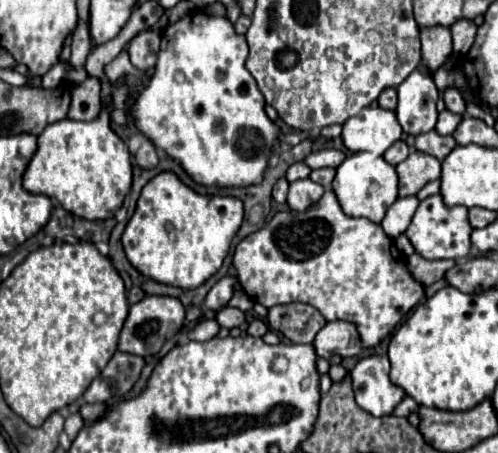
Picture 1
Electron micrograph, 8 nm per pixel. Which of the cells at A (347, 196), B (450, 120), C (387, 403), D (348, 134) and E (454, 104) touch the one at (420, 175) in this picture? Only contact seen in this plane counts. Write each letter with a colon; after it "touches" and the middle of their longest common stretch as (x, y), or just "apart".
A: touches (398, 181)
B: apart
C: apart
D: apart
E: apart

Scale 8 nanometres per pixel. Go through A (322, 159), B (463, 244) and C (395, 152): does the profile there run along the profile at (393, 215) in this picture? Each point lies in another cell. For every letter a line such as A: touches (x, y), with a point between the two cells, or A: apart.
A: apart
B: touches (411, 217)
C: apart

